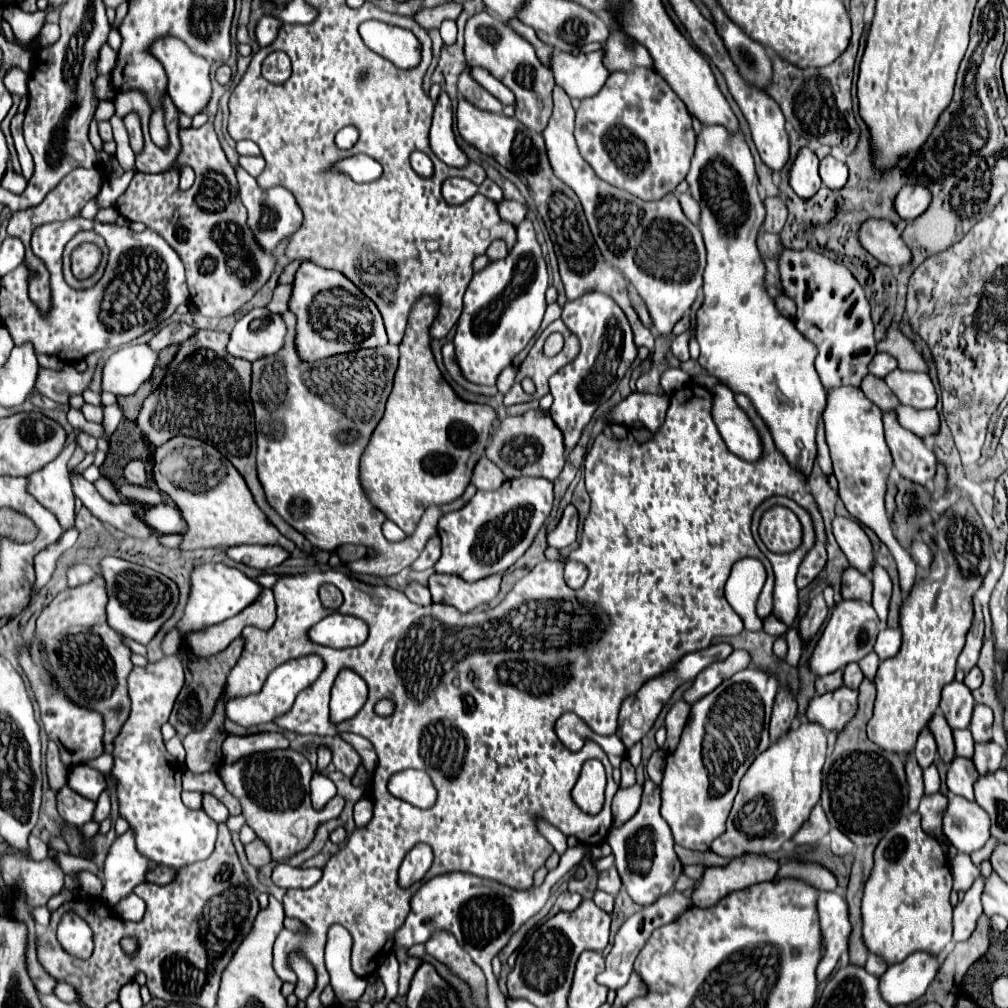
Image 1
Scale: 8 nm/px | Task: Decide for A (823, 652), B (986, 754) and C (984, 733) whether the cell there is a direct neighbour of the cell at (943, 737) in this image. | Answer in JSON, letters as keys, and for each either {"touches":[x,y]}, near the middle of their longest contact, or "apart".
{"A":"apart","B":"apart","C":"apart"}

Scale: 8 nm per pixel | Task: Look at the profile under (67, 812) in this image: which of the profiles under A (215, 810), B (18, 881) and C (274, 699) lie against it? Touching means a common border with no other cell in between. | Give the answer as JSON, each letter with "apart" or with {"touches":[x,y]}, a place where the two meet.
{"A":"apart","B":"apart","C":"apart"}

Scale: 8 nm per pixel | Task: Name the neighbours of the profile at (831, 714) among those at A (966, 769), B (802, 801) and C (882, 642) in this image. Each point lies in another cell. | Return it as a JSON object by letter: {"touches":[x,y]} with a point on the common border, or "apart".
{"A":"apart","B":{"touches":[818,723]},"C":"apart"}

